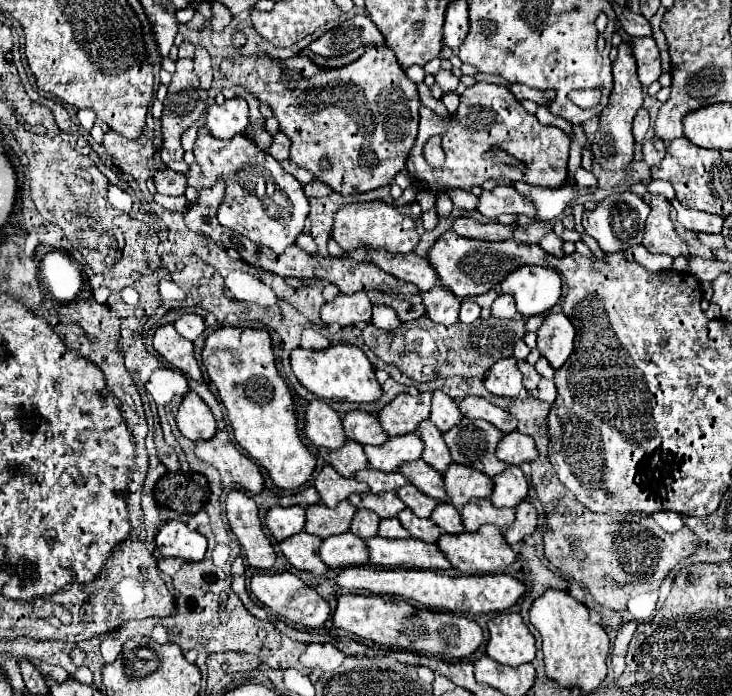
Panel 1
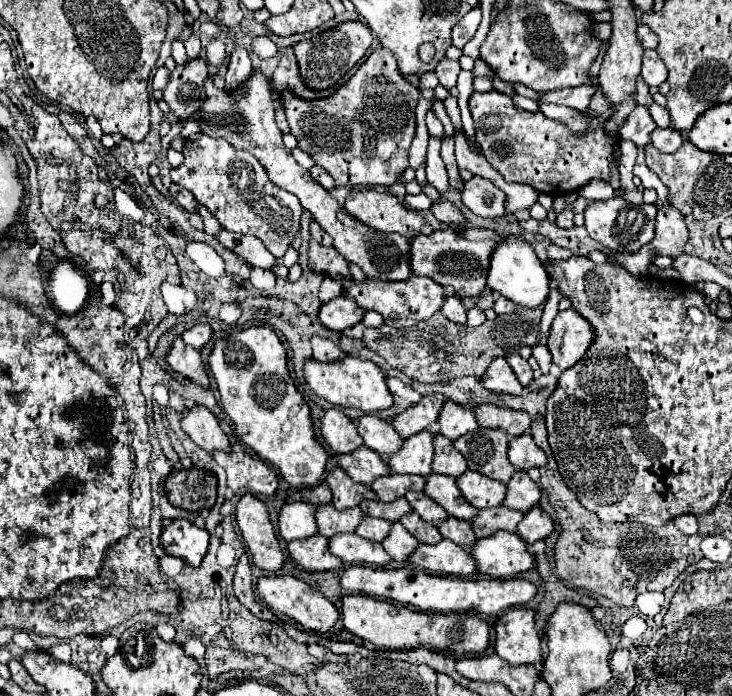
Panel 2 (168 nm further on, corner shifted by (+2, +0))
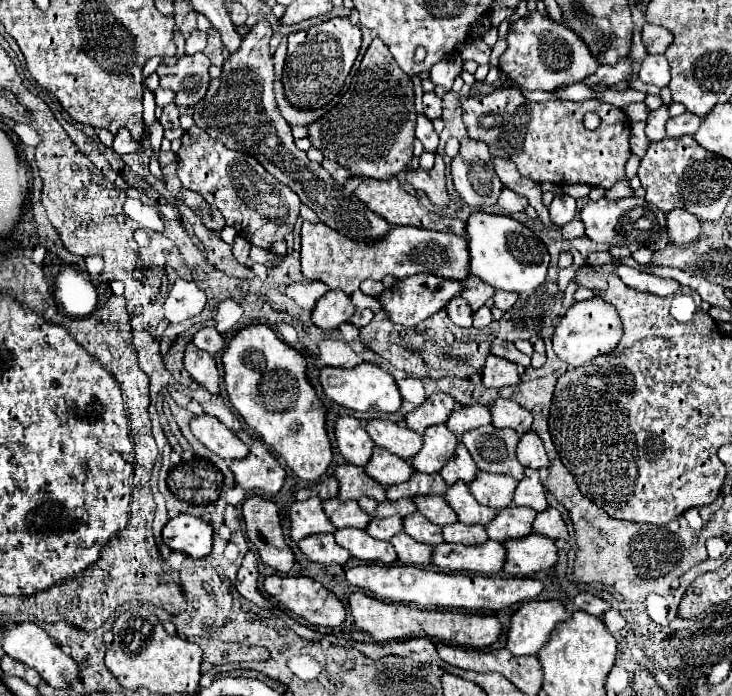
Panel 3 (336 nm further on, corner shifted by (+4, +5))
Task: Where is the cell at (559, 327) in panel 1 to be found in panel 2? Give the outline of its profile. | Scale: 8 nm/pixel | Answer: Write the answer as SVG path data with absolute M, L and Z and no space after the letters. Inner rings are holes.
M573 307L561 311L549 331L549 351L553 355L553 363L565 371L573 367L577 361L585 357L585 351L595 339L595 329L587 319L575 311Z

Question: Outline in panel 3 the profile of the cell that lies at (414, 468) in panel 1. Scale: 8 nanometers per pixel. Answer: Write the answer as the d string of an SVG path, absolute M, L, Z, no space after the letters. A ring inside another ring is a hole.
M455 482L453 486L449 486L449 490L443 494L443 498L445 498L445 502L451 504L459 522L463 522L463 524L485 526L495 516L495 510L489 510L487 506L477 506L477 502L473 502L473 496L469 494L469 488L465 482Z

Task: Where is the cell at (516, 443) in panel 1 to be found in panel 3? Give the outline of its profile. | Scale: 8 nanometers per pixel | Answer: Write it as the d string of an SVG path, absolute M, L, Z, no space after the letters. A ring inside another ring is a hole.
M525 432L517 444L517 460L527 468L547 468L549 460L541 438L535 432Z

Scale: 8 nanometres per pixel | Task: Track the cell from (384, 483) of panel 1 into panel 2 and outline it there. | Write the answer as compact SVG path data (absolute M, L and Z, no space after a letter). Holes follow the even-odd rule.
M387 475L383 479L375 479L371 489L383 503L391 503L399 497L405 497L407 491L423 491L425 477L419 475Z

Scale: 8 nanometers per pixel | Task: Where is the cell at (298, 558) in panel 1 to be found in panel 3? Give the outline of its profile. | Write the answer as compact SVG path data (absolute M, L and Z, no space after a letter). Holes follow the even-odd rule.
M311 534L297 542L301 552L319 564L343 564L349 560L349 552L341 548L333 534Z

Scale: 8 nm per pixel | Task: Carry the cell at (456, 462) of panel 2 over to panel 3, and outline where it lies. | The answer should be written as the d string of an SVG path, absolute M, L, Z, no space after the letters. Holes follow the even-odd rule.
M459 442L457 444L457 454L453 454L451 462L447 462L441 470L439 470L441 478L445 478L447 484L453 484L457 480L463 480L463 482L471 482L477 474L477 466L473 462L473 458L469 456L467 448Z

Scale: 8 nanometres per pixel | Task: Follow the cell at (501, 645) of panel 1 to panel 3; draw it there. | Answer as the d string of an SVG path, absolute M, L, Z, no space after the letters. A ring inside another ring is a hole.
M531 600L531 602L521 604L511 614L511 624L509 624L509 630L507 630L507 650L513 656L525 656L525 654L537 656L537 652L545 646L545 642L549 642L549 636L551 636L555 624L561 622L561 620L567 620L569 616L571 616L571 612L567 612L565 604L561 604L557 600L549 600L549 602Z

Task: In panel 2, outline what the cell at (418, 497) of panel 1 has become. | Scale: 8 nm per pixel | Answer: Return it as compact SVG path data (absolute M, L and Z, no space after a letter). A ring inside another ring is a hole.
M407 493L405 497L407 497L407 501L411 503L413 511L417 511L419 517L421 517L423 521L427 521L427 523L437 525L437 523L443 523L443 521L449 517L449 515L443 511L443 507L439 507L439 505L437 505L431 497L427 497L425 493Z

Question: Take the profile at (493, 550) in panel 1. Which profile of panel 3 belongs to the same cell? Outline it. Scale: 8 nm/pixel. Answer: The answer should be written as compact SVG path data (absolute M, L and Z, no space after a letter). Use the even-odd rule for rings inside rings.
M529 534L503 542L505 564L503 572L511 576L529 576L539 570L547 570L557 562L557 548L551 538Z

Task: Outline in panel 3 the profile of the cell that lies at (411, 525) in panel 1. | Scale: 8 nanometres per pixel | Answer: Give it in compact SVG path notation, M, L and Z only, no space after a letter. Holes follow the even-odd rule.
M419 512L409 514L409 518L403 518L403 530L411 538L415 538L417 542L423 542L423 544L429 544L429 546L435 546L435 544L443 542L441 526L425 520Z

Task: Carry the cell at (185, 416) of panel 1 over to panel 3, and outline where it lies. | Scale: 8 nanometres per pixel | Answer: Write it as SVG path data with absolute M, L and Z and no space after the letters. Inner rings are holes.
M195 416L189 426L199 442L203 442L211 452L219 454L227 462L235 458L245 458L249 454L249 448L235 436L235 432L221 424L215 416Z

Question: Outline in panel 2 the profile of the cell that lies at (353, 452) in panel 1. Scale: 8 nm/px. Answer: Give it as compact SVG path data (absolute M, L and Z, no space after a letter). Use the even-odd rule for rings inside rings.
M365 445L349 455L339 455L337 461L339 461L339 467L347 471L347 475L351 475L351 479L363 485L371 485L375 479L391 475L391 469L381 459L381 455L377 455Z

